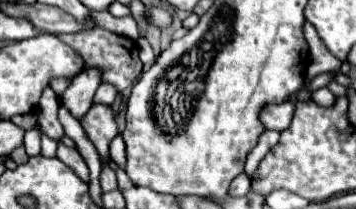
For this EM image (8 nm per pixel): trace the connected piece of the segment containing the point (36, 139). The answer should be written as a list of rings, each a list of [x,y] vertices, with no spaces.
[[[31,128],[25,132],[24,147],[29,157],[39,155],[39,150],[41,150],[41,130],[39,128]]]

